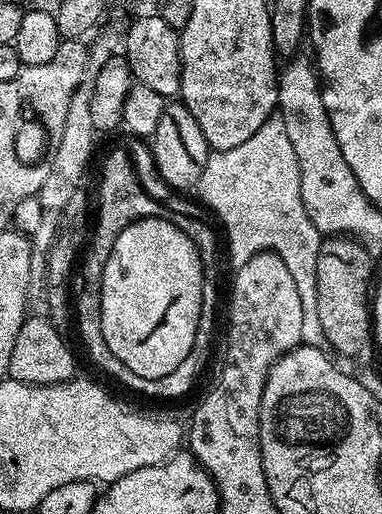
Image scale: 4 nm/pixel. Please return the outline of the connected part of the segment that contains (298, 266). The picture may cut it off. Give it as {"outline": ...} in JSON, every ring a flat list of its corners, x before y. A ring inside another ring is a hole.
{"outline":[[277,113,271,115,265,121,265,125,261,125,261,129,257,129,257,133,253,133,253,137,249,137,249,141,236,145,234,149,225,149,224,151,211,151,205,161,205,169,201,173,197,184,197,192,219,214,219,219,223,222,223,227,227,230,227,243,231,246,232,264,238,265,249,261,251,257,262,251,272,251,281,257,281,261,285,261,289,273,293,273,293,281,297,284,297,293,301,297,301,337,303,343,309,347,327,347,327,338,321,329,321,317,317,317,317,257,321,250,321,236,317,228,313,225,313,221,309,221,309,213,305,213,305,205,301,201,301,173,297,169,297,153,293,153,293,144,289,141,289,132,285,130,285,121]]}

